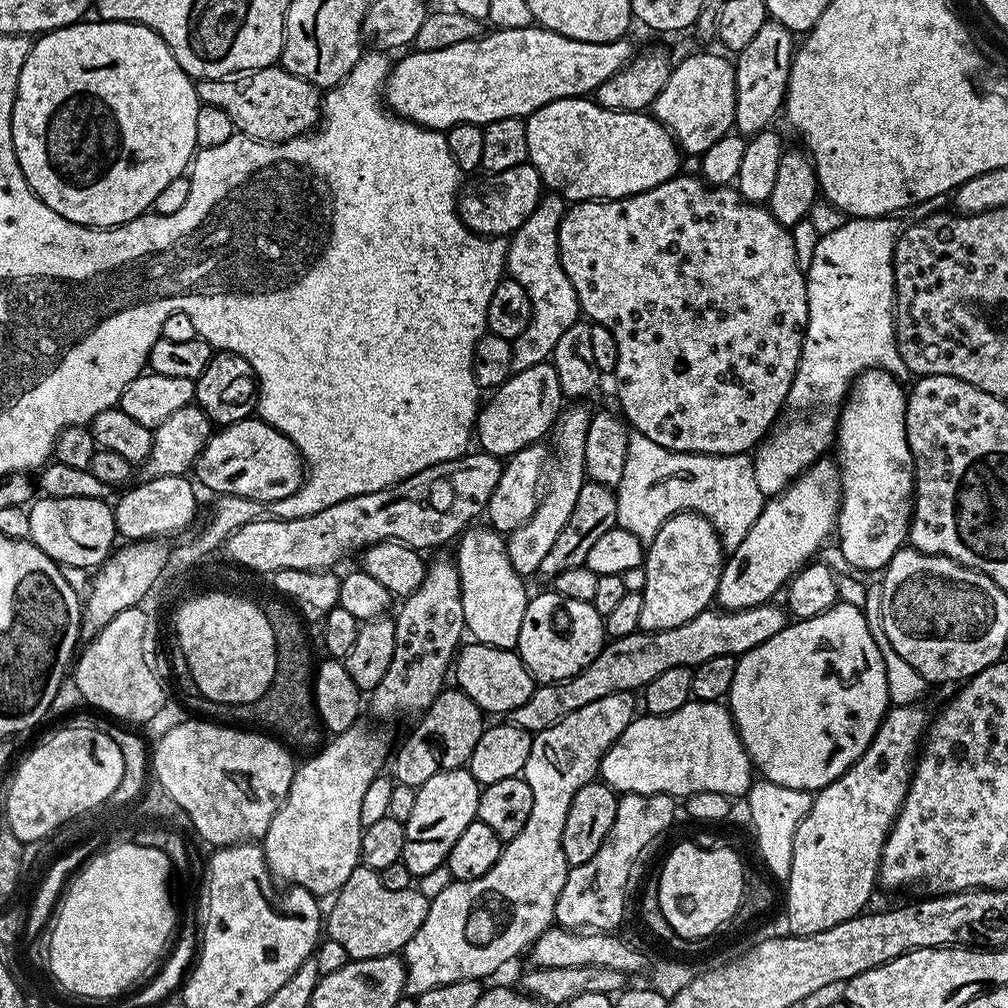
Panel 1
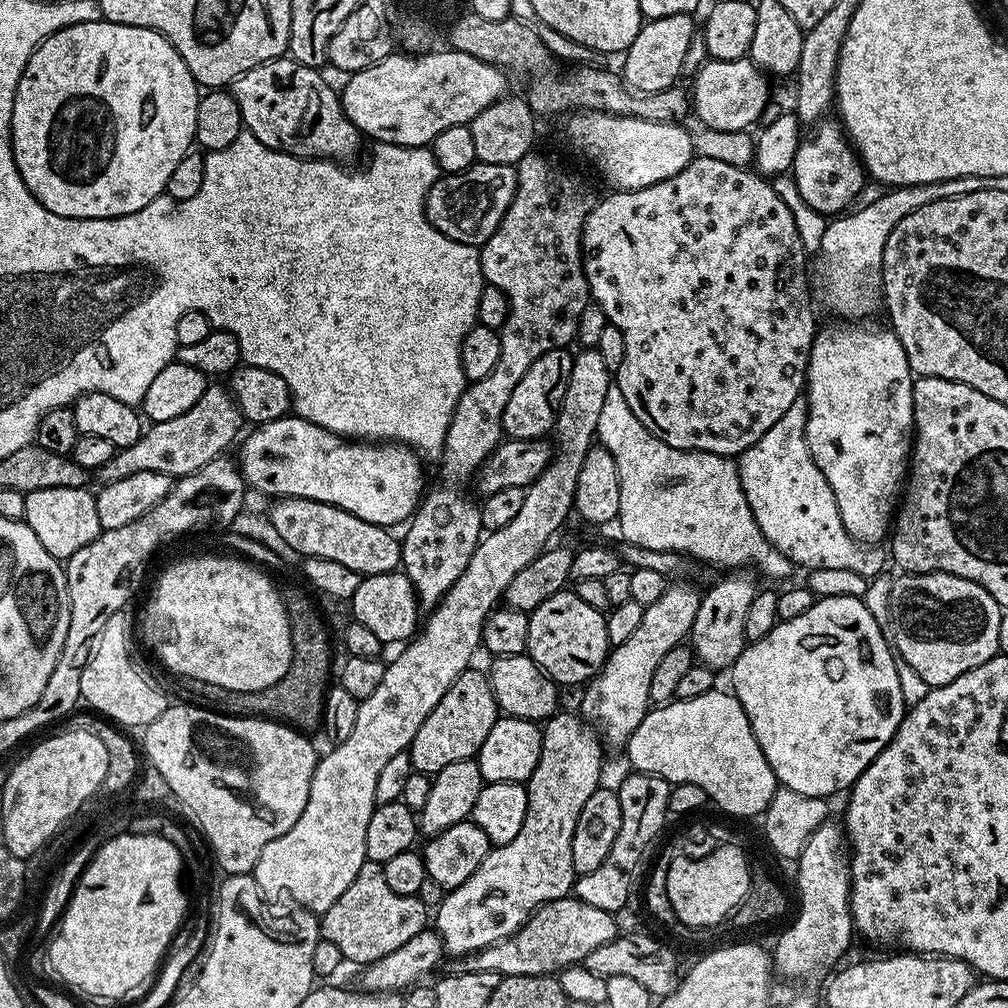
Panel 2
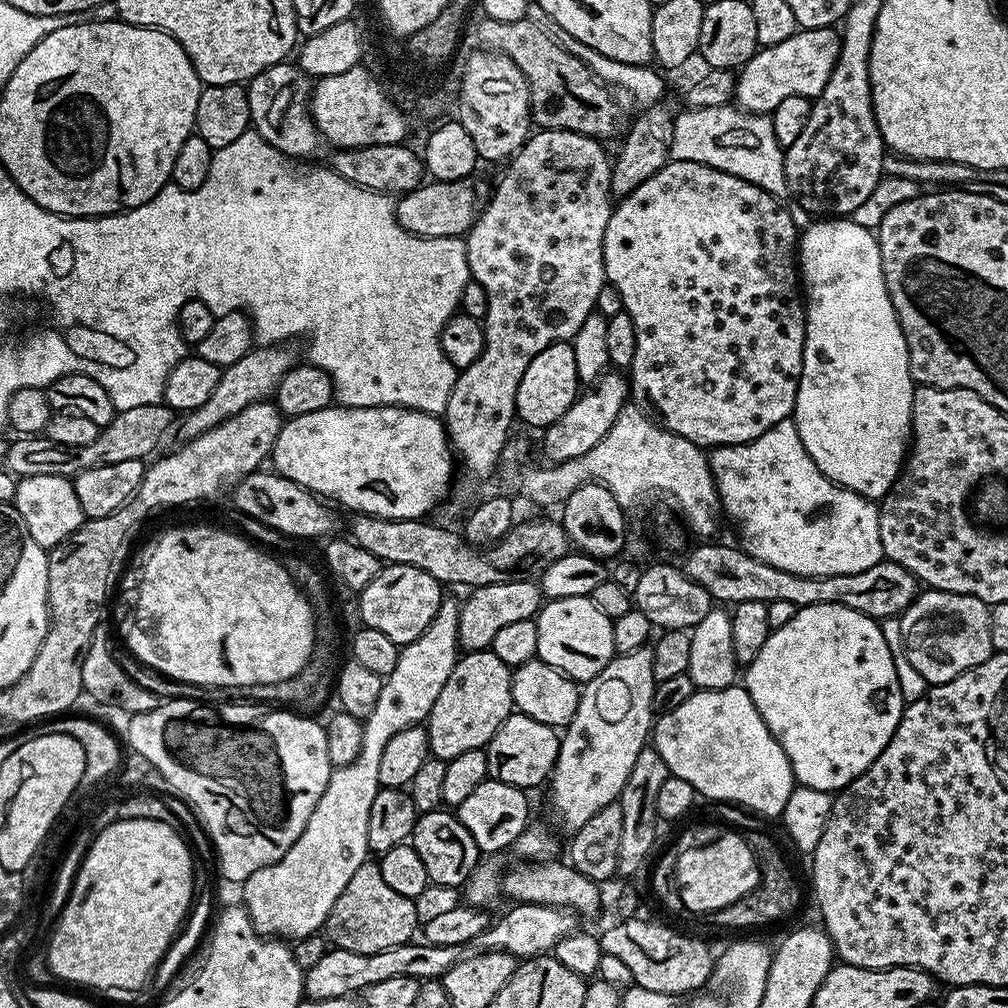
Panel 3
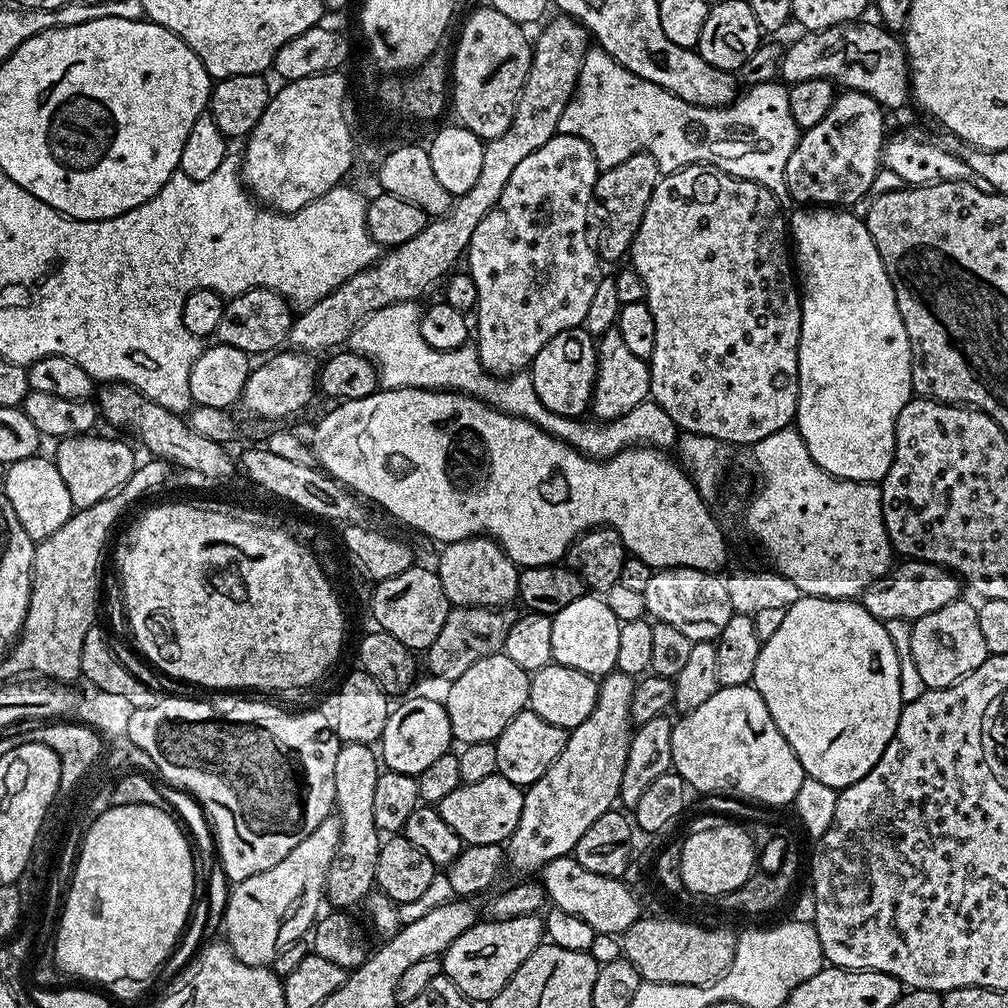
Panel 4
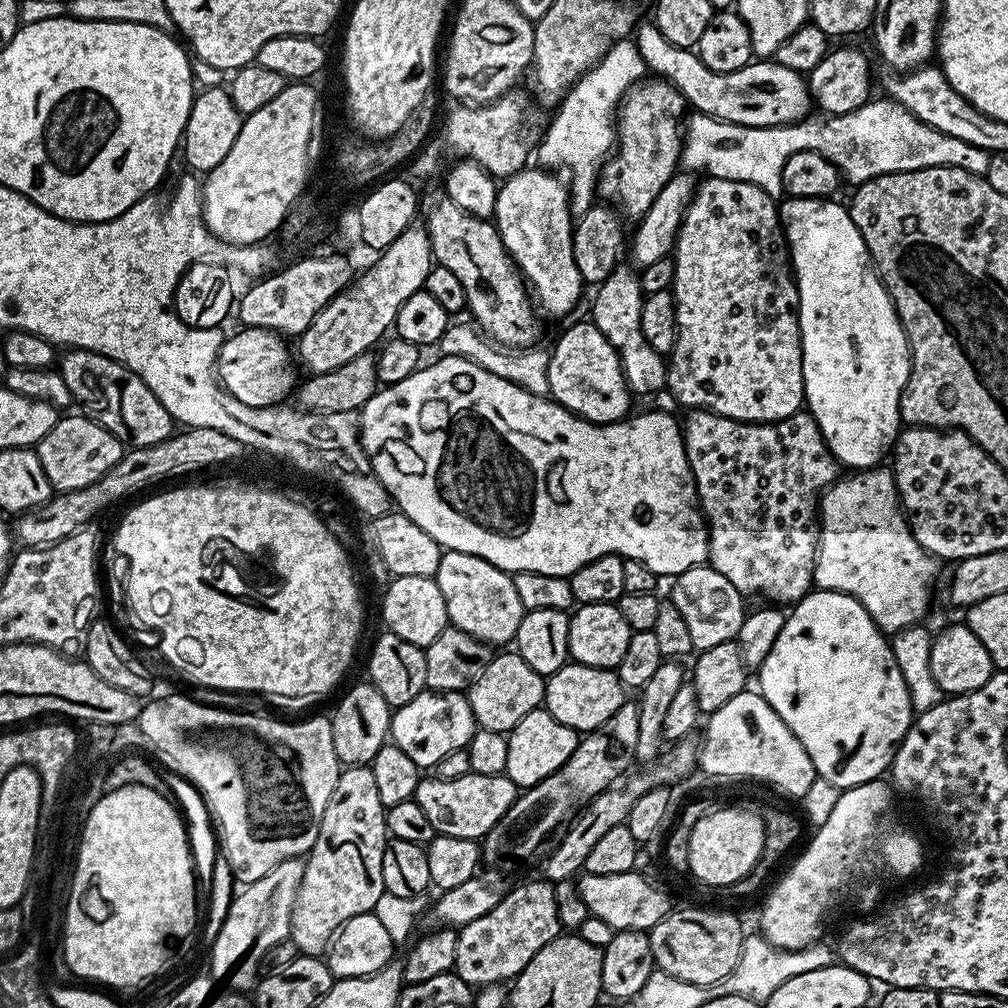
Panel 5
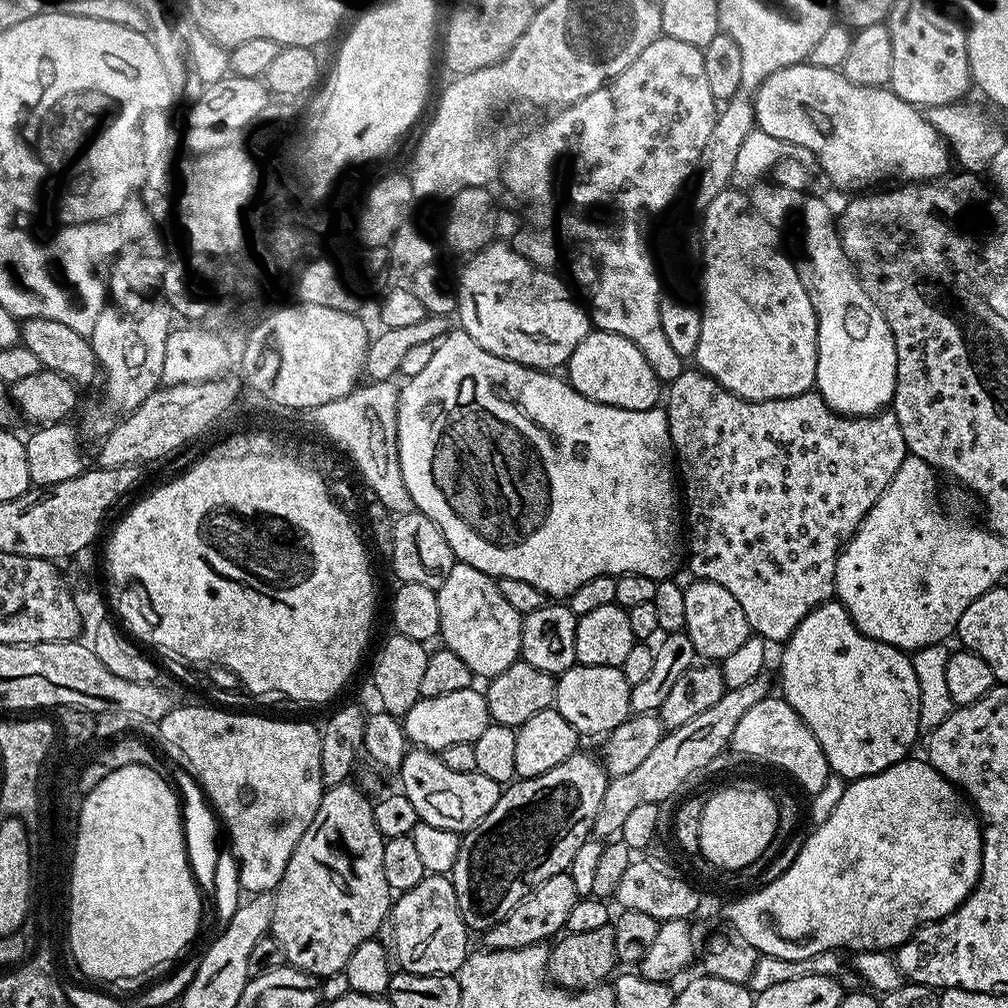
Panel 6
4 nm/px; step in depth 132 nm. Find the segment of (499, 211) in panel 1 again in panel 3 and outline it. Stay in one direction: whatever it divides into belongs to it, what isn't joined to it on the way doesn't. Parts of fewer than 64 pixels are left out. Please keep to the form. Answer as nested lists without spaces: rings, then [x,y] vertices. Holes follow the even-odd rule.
[[[471,179],[432,180],[421,183],[419,188],[403,193],[396,200],[396,217],[402,230],[431,240],[447,236],[463,237],[476,223],[486,203],[485,197],[482,198],[476,193],[472,183]]]

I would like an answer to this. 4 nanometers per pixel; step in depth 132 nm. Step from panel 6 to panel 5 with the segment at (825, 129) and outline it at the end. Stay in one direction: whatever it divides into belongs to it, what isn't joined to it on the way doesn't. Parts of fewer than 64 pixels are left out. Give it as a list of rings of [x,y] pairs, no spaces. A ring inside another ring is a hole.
[[[648,22],[648,24],[644,24],[635,29],[634,32],[634,41],[636,43],[636,49],[640,52],[642,58],[644,59],[645,69],[649,73],[655,74],[659,79],[667,80],[669,84],[675,86],[675,88],[680,91],[682,95],[684,95],[685,101],[689,105],[692,104],[696,107],[695,111],[702,116],[713,116],[715,120],[724,120],[727,124],[741,124],[742,126],[754,126],[755,128],[769,128],[770,126],[778,126],[779,124],[795,124],[797,120],[805,119],[809,115],[808,111],[813,111],[814,101],[810,95],[810,89],[806,83],[805,77],[801,75],[799,72],[795,72],[794,70],[790,70],[786,66],[782,66],[781,64],[777,64],[768,58],[760,58],[751,64],[747,64],[746,66],[742,66],[742,70],[734,70],[733,72],[715,72],[714,70],[710,70],[706,65],[704,65],[699,58],[699,55],[693,49],[690,48],[679,48],[678,46],[674,46],[670,42],[666,42],[666,38],[662,38],[662,34],[656,29],[655,23]]]

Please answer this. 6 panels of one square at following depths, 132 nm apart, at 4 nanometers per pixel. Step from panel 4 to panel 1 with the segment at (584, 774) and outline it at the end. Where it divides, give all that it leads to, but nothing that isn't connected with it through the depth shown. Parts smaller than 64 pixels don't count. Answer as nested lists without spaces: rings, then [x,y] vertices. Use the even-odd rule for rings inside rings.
[[[696,512],[674,514],[647,545],[643,569],[646,586],[642,592],[639,631],[657,632],[682,626],[698,614],[709,611],[716,599],[718,578],[722,578],[726,553],[714,526]]]

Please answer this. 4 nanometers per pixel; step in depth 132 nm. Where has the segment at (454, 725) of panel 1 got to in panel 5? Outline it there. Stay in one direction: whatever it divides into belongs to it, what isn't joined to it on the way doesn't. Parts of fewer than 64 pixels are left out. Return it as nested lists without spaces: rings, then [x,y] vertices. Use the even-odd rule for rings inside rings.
[[[504,650],[501,654],[493,655],[491,662],[484,667],[482,674],[478,674],[478,678],[472,681],[466,689],[466,695],[470,704],[470,710],[476,719],[477,729],[485,728],[486,730],[494,730],[495,732],[509,733],[514,726],[518,726],[518,722],[522,722],[522,718],[526,718],[526,714],[530,714],[530,710],[541,707],[544,702],[544,685],[545,677],[539,676],[534,670],[530,670],[530,666],[526,666],[526,662],[514,650]]]

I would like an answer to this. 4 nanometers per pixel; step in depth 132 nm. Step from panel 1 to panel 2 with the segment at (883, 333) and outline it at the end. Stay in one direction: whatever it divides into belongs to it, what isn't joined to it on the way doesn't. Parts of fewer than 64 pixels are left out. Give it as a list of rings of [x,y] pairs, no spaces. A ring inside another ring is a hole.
[[[1002,176],[950,178],[946,182],[894,188],[864,210],[837,215],[829,223],[819,250],[819,255],[824,256],[824,296],[828,299],[829,306],[840,316],[868,316],[876,307],[881,307],[880,267],[886,238],[890,238],[890,230],[894,230],[894,226],[898,226],[898,222],[902,222],[906,214],[930,202],[953,200],[956,196],[970,194],[974,190],[1002,190],[1005,187],[1006,180]],[[796,400],[754,446],[740,453],[740,481],[750,510],[764,537],[786,554],[793,565],[825,568],[828,572],[853,572],[863,578],[879,576],[885,571],[885,549],[883,552],[883,547],[861,544],[842,526],[834,490],[830,490],[830,482],[826,482],[822,470],[818,470],[808,453],[808,440],[804,436],[807,421],[807,403]]]

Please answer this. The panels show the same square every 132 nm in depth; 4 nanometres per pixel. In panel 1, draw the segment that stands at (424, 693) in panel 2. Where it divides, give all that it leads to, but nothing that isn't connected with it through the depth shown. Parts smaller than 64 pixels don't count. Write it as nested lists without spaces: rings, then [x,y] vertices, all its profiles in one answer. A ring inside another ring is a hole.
[[[565,407],[561,411],[556,422],[554,429],[554,436],[556,435],[554,463],[547,473],[540,503],[536,505],[536,513],[522,527],[507,533],[506,536],[510,562],[514,566],[514,570],[518,570],[518,574],[525,578],[531,578],[532,575],[535,577],[539,573],[547,552],[554,546],[558,534],[562,534],[566,522],[570,522],[570,514],[574,514],[574,502],[578,502],[578,490],[582,490],[582,486],[586,482],[584,471],[586,434],[589,430],[592,412],[590,408],[567,408]],[[353,726],[346,729],[345,732],[337,732],[331,737],[332,741],[325,743],[304,765],[297,767],[292,773],[292,781],[290,782],[290,790],[286,794],[286,798],[282,802],[282,806],[278,810],[278,814],[274,814],[274,818],[270,822],[270,826],[266,830],[266,834],[262,838],[262,847],[264,849],[264,860],[268,863],[268,871],[273,877],[276,876],[280,880],[285,880],[288,886],[295,886],[297,888],[305,888],[306,891],[312,893],[317,898],[331,897],[341,888],[346,882],[346,878],[350,878],[350,874],[354,874],[354,870],[361,867],[360,863],[360,833],[362,825],[360,818],[362,816],[362,797],[365,796],[366,790],[370,786],[370,782],[374,782],[374,778],[381,775],[380,768],[390,756],[390,748],[388,752],[388,744],[384,740],[379,740],[374,733],[368,728],[360,728],[361,726]]]

